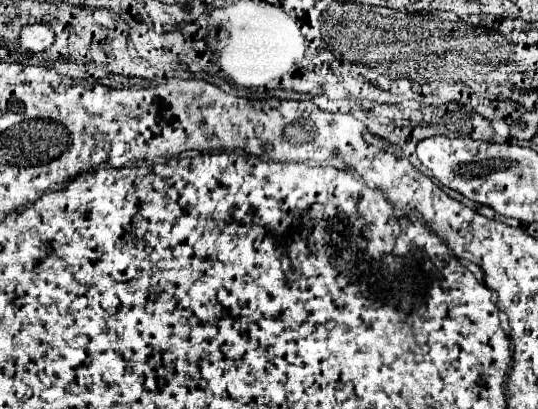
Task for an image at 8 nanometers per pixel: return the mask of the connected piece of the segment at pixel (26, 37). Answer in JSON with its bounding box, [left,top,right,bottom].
[17,24,53,54]

